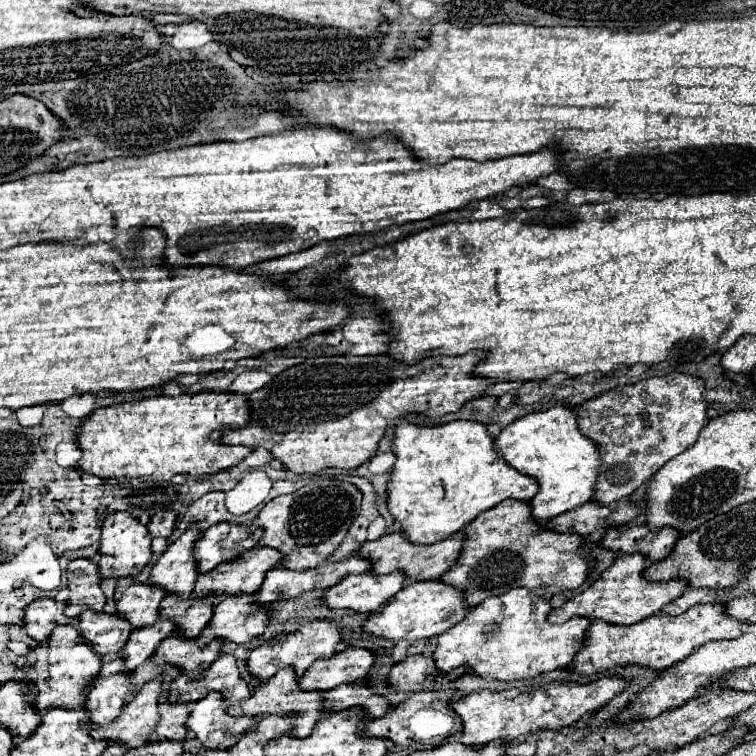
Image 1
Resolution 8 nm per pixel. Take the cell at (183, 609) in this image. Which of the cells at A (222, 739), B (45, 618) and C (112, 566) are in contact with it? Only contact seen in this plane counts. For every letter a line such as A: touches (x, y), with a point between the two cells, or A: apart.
A: apart
B: apart
C: apart

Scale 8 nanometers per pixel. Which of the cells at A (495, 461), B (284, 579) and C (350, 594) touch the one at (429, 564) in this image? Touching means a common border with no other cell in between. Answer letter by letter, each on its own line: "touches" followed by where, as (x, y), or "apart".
A: touches (426, 543)
B: touches (367, 558)
C: touches (392, 571)

